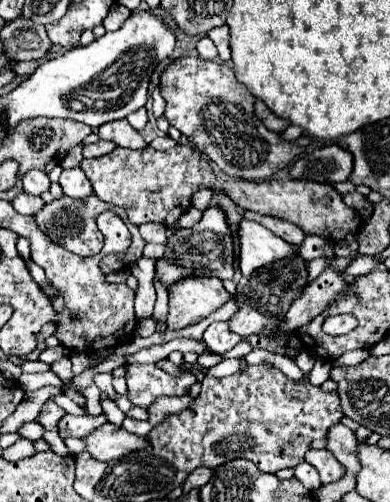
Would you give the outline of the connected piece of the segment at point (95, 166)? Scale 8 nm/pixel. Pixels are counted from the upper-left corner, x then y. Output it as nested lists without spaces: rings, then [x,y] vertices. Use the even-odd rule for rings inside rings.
[[[181,144],[167,152],[153,150],[151,146],[139,150],[115,148],[101,158],[83,160],[79,168],[91,180],[93,192],[101,200],[121,206],[127,212],[129,222],[137,226],[145,222],[161,222],[167,228],[173,228],[179,216],[191,206],[191,196],[197,188],[215,184],[209,162],[197,150]]]

